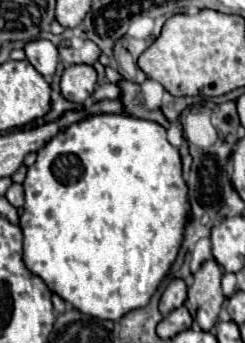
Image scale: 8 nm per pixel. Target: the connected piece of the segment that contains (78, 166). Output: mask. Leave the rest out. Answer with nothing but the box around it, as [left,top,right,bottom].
[20,114,190,320]

